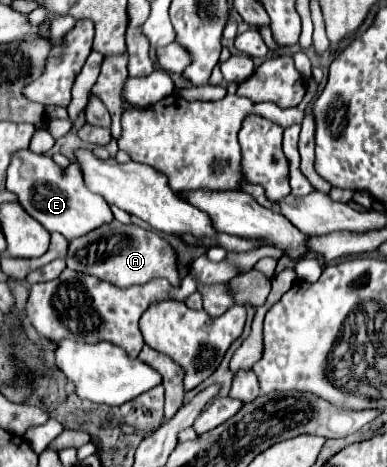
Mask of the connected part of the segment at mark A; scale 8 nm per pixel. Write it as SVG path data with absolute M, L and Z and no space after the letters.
M116 219L70 241L66 265L74 271L96 275L118 287L144 285L148 283L148 279L158 279L158 277L168 279L172 287L180 287L178 257L172 245L164 237L156 235L154 231L142 229L134 223L124 225Z

